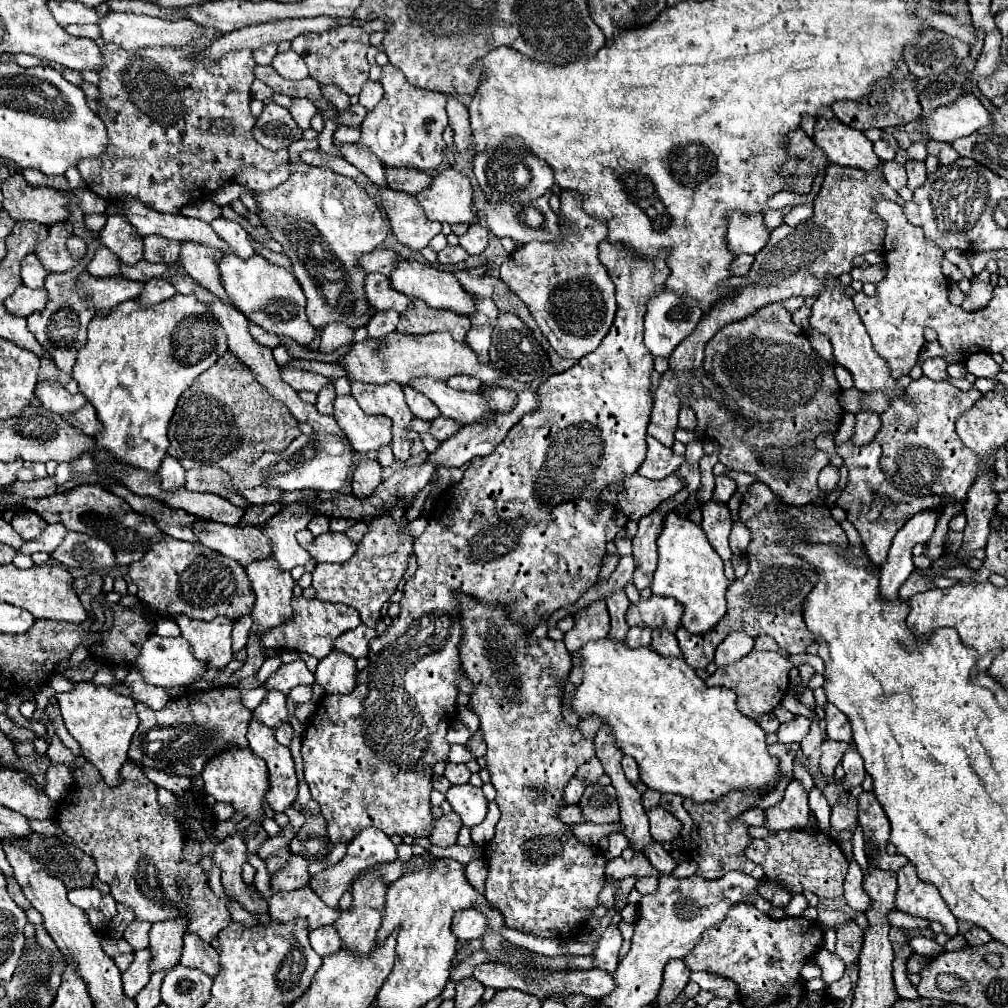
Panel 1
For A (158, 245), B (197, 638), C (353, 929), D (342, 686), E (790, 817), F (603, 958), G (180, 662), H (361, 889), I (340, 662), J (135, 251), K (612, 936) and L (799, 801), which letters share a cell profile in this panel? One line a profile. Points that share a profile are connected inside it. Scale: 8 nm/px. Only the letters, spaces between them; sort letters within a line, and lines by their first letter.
A
B
C H
D I
E L
F K
G
J

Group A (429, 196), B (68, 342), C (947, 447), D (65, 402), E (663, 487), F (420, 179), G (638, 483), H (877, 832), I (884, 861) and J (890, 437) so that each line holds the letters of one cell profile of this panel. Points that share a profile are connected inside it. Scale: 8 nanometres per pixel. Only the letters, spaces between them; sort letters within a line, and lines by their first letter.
A
B
C J
D
E G
F
H I

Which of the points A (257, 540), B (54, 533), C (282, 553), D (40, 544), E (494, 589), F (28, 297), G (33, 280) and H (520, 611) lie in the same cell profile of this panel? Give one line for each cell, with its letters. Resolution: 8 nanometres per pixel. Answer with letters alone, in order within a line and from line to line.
A
B D
C
E H
F
G

